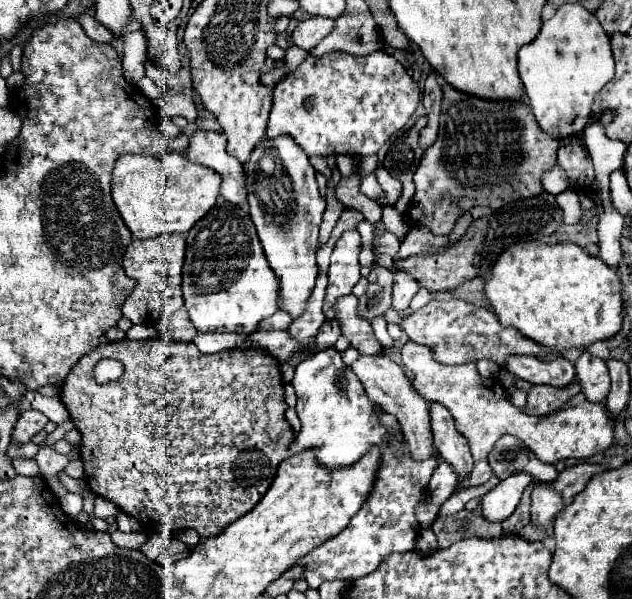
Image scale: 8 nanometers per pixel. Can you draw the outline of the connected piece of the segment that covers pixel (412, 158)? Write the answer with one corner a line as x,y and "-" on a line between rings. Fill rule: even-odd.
420,117
406,133
398,135
396,141
392,143
386,159
384,159
384,167
402,181
402,195
396,201
396,209
400,213
404,213
404,209
410,205
412,195
414,195
414,183
412,183
412,175
416,171
416,167
420,165
420,159
424,155
424,149
420,149
420,131
426,125
426,117

